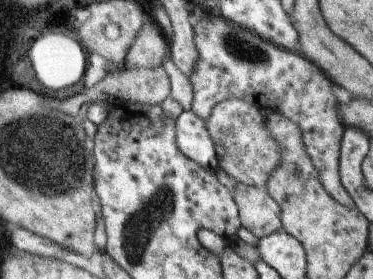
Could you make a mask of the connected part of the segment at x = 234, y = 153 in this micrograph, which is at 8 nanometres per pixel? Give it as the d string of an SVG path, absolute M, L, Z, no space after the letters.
M228 98L219 102L204 122L215 144L218 168L241 184L265 191L267 180L281 164L282 148L265 128L264 117L260 111L255 104L245 99Z

